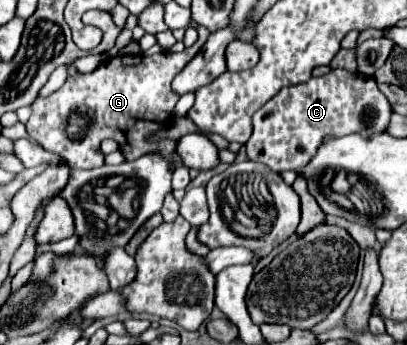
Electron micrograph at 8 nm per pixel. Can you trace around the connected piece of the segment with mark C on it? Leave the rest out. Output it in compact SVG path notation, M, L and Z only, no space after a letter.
M332 69L322 77L282 89L276 97L262 105L262 109L254 113L254 133L244 147L248 159L260 161L276 173L300 173L328 137L342 137L350 133L372 137L384 133L390 123L390 115L390 103L380 93L374 77L346 69Z

